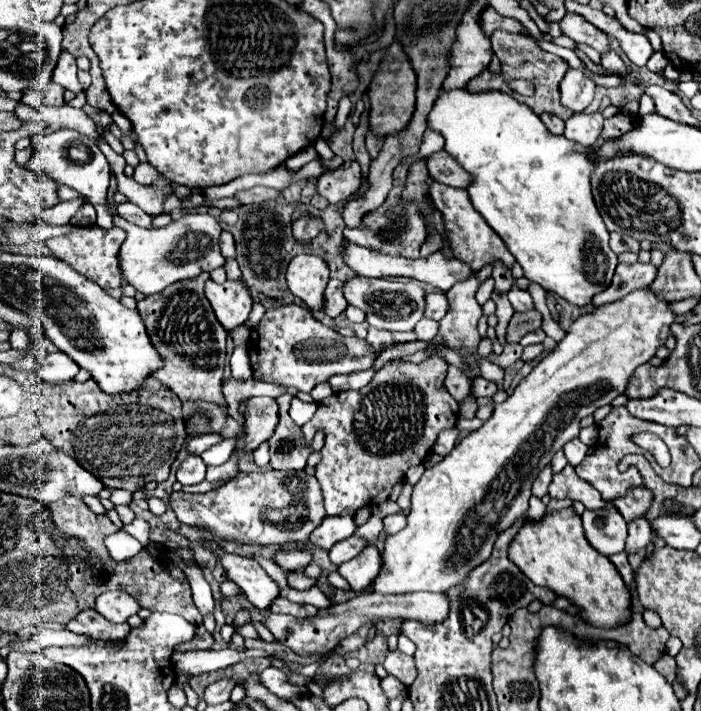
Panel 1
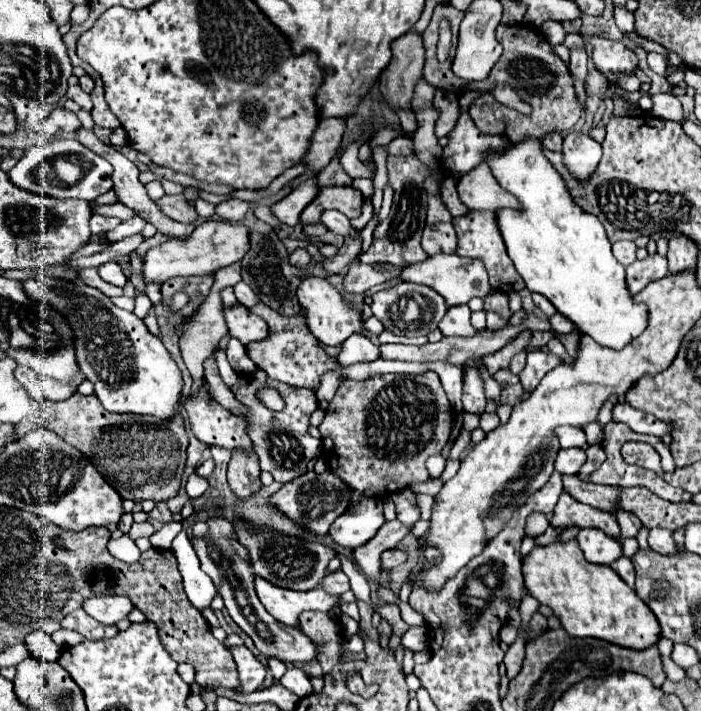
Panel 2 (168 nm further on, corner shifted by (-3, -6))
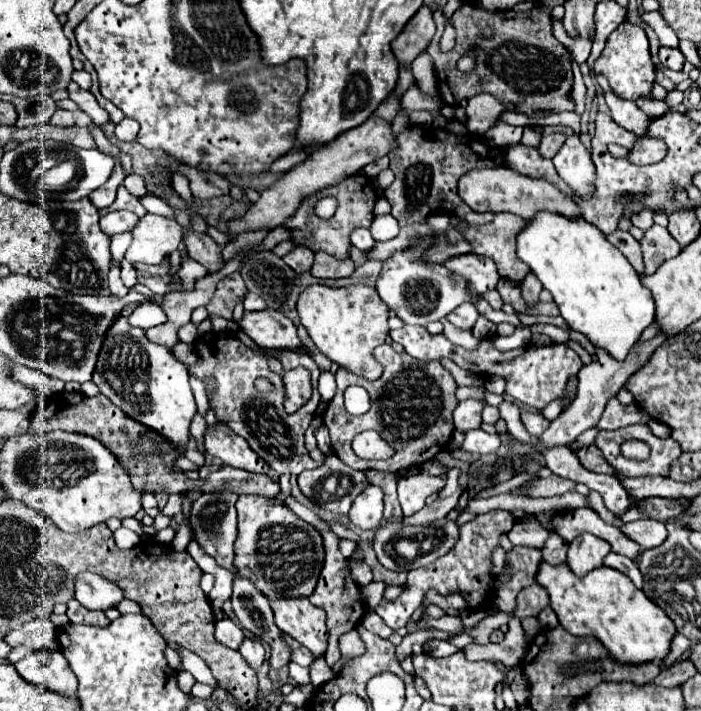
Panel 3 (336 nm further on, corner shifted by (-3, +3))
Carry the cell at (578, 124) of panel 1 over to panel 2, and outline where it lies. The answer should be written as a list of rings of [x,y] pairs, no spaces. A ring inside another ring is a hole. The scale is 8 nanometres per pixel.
[[[569,133],[563,141],[563,165],[581,183],[585,183],[601,159],[601,145],[583,133]]]

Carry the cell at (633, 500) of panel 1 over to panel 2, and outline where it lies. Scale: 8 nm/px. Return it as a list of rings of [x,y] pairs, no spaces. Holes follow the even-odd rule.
[[[563,475],[563,491],[567,491],[579,503],[585,503],[597,509],[611,509],[615,505],[619,487],[595,485],[595,483],[581,481],[577,475]]]

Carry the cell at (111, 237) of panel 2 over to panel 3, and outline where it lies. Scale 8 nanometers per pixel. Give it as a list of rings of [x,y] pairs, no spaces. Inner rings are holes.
[[[117,210],[117,212],[109,212],[109,214],[105,214],[101,218],[101,230],[107,236],[113,236],[113,234],[121,234],[121,232],[133,230],[137,222],[139,222],[139,216],[135,212]]]

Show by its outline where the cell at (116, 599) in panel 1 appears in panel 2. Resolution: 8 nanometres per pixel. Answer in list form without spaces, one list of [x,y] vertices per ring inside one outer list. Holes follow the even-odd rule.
[[[93,595],[83,601],[83,609],[87,615],[97,619],[103,625],[115,625],[117,621],[125,619],[133,609],[133,603],[121,595]]]

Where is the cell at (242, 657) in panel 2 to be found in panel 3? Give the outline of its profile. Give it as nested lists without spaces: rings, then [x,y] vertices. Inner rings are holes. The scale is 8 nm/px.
[[[245,638],[243,644],[239,646],[239,652],[241,656],[245,658],[245,662],[253,668],[253,670],[259,670],[263,660],[265,660],[265,650],[261,646],[259,640],[251,640],[251,638]]]

